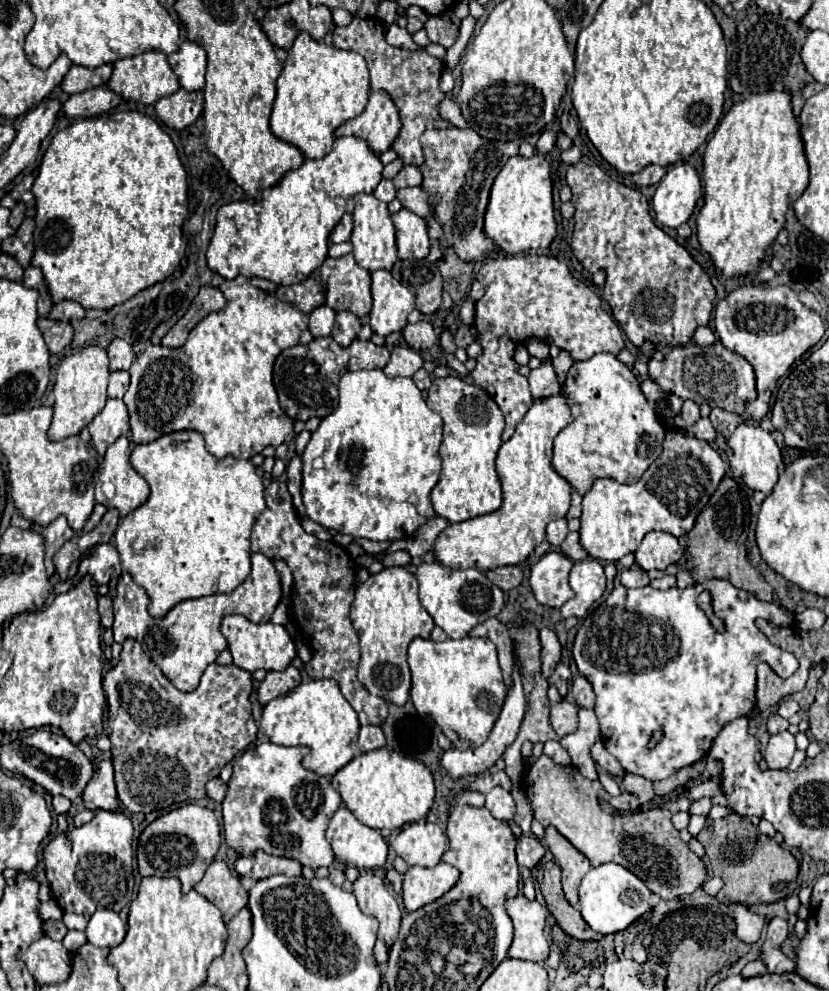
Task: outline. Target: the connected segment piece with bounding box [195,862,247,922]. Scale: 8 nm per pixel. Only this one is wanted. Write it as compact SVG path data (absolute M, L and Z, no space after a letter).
M213 862L203 880L195 884L195 890L223 912L225 922L247 906L247 890L241 886L239 876L235 876L225 862Z

